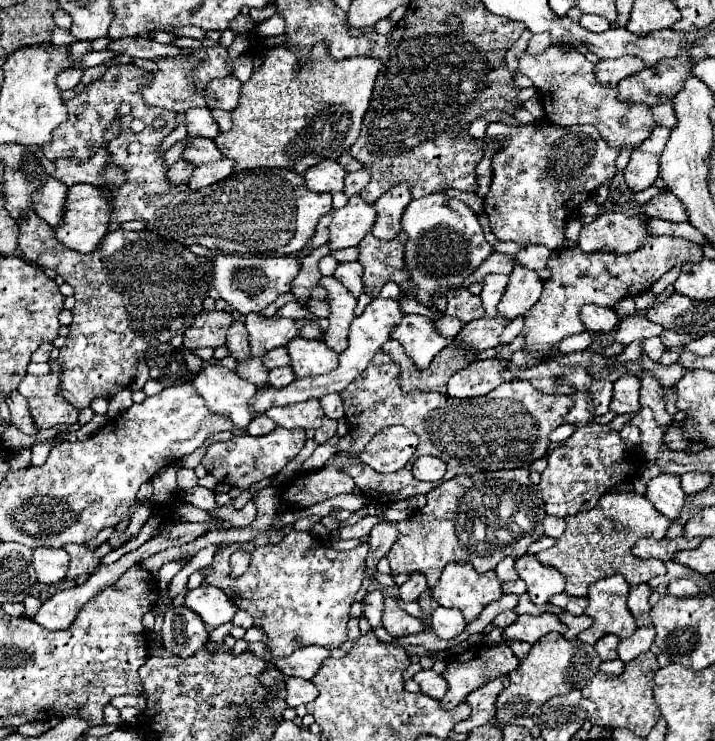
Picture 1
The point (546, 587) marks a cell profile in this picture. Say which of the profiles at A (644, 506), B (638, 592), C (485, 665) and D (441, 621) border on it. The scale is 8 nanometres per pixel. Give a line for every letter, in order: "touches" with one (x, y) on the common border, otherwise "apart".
A: touches (555, 568)
B: apart
C: apart
D: apart

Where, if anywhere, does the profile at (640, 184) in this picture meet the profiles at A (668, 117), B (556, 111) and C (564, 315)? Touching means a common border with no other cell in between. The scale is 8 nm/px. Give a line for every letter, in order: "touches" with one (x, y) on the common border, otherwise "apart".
A: touches (665, 126)
B: touches (647, 137)
C: apart

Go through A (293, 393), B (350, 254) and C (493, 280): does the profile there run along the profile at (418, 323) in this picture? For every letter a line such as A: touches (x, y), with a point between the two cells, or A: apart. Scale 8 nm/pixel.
A: touches (396, 326)
B: apart
C: apart

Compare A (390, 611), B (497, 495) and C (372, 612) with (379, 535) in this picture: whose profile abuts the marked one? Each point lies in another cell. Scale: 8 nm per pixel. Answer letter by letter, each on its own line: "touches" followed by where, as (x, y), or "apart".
A: apart
B: touches (395, 541)
C: apart

